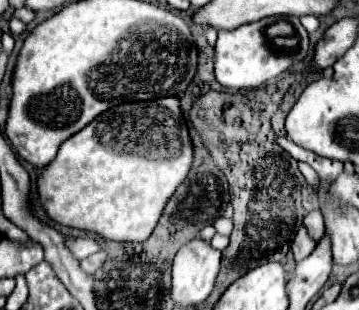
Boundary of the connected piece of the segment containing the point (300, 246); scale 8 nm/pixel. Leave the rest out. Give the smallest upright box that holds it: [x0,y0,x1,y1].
[292,227,316,261]

